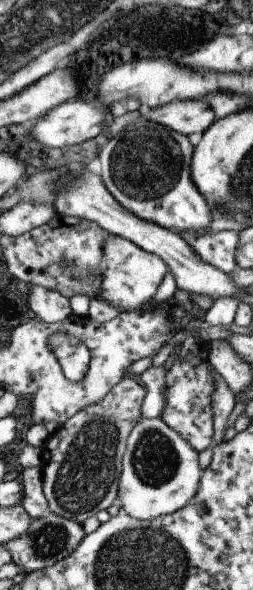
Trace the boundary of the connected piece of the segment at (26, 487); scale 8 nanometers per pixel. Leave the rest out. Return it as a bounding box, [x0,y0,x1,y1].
[20,467,49,520]

